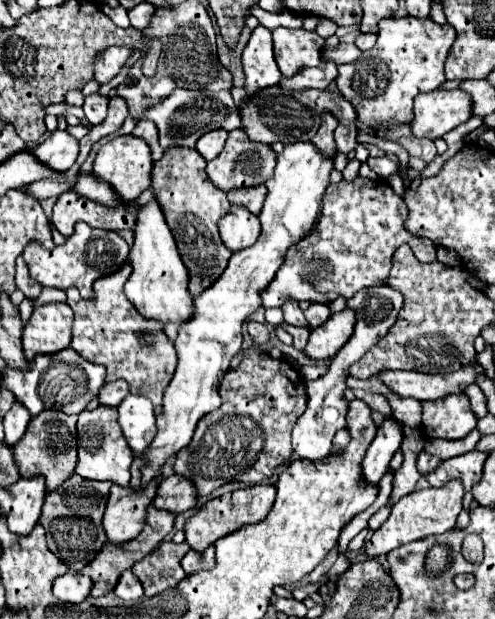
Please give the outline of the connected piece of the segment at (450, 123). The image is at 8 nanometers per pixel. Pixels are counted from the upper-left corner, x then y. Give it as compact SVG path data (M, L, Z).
M434 90L414 98L414 118L410 122L416 138L436 140L470 118L470 98L462 90Z

